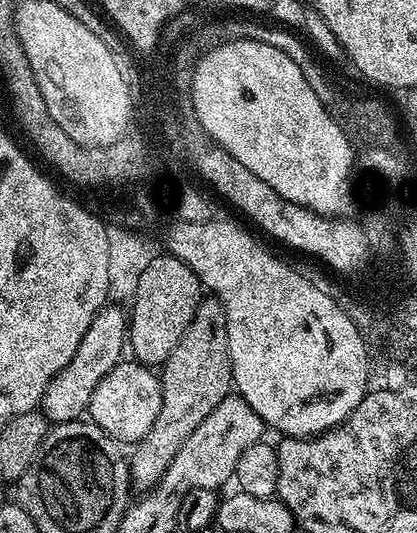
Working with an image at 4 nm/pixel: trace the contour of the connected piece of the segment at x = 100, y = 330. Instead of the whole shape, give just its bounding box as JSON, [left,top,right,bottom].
[42,304,130,423]

